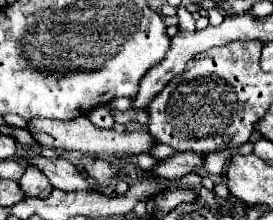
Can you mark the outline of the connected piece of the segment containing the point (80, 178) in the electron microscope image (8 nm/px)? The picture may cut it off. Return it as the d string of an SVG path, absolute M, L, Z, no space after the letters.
M23 152L23 158L29 164L35 164L43 170L43 174L51 180L53 188L59 188L63 192L75 192L75 190L91 190L87 174L79 168L75 168L65 158L43 158L33 152Z

